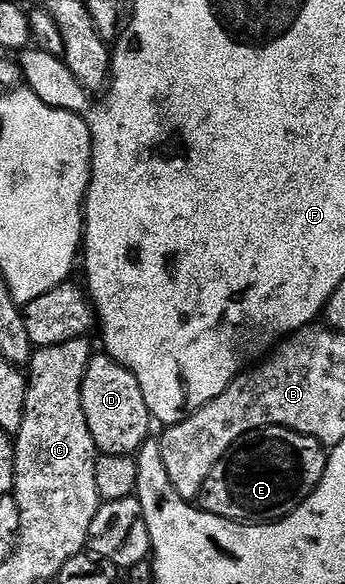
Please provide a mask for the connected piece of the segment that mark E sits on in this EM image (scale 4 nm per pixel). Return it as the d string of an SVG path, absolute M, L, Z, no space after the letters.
M259 428L245 434L223 455L221 462L213 466L209 478L205 478L201 486L198 507L221 518L239 520L242 524L273 524L276 520L284 520L305 502L305 498L309 498L309 494L313 494L327 469L328 455L328 449L312 436L288 428Z

